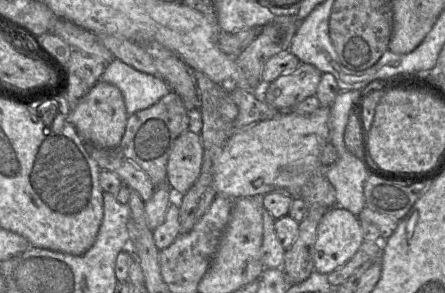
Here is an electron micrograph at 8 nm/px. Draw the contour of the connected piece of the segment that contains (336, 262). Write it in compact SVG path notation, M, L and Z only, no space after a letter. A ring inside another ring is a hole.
M338 206L328 209L317 229L314 270L330 274L348 262L363 241L357 216Z

